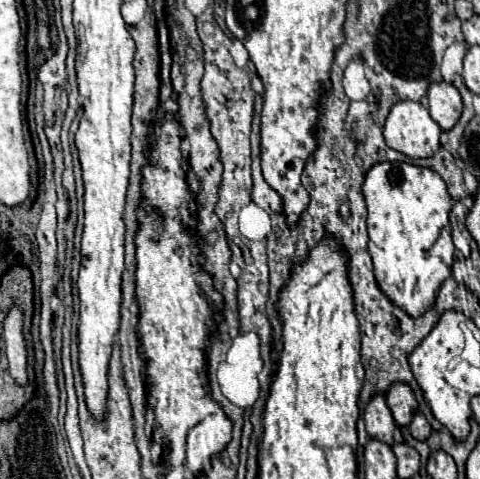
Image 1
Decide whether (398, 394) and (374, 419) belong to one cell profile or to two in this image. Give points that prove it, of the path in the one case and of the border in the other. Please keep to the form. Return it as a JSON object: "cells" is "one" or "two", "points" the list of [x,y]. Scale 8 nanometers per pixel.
{"cells":"two","points":[[383,393],[385,401],[387,402],[389,409],[391,410],[393,419],[395,420],[398,429]]}

